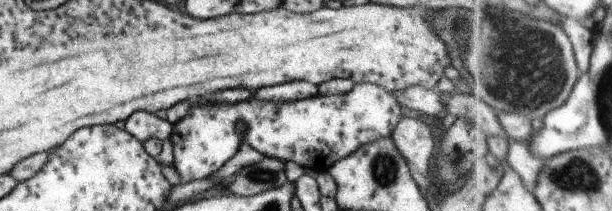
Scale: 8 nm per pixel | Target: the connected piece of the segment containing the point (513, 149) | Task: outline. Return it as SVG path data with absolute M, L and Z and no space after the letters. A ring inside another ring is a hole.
M511 139L508 144L507 162L512 164L511 168L514 168L519 175L522 174L525 184L532 192L535 192L539 174L548 159L538 159L531 151L531 148L526 144L522 144L522 142Z

